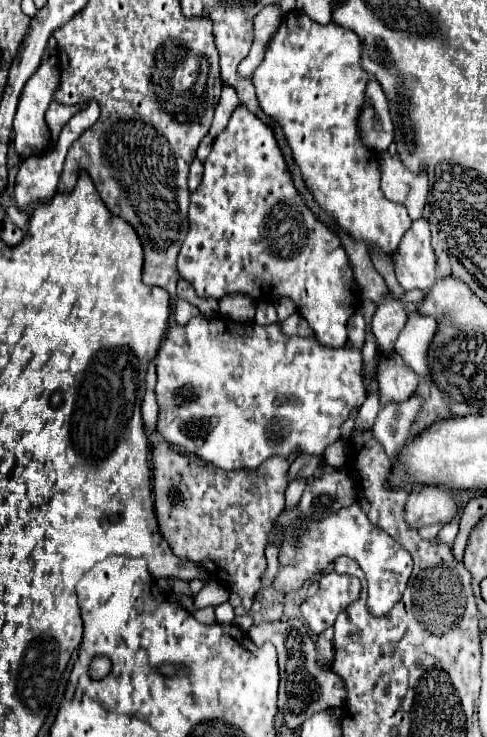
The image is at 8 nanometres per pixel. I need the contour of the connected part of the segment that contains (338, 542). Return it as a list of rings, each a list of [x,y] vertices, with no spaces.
[[[359,502],[351,504],[349,508],[341,508],[337,514],[331,514],[327,518],[319,518],[319,520],[303,520],[299,522],[301,536],[295,544],[297,548],[297,556],[293,558],[293,564],[281,566],[277,570],[277,576],[273,578],[273,588],[277,592],[289,594],[295,592],[303,586],[303,582],[315,578],[315,574],[321,574],[323,570],[327,570],[339,556],[349,556],[355,558],[361,566],[361,570],[365,572],[365,578],[369,582],[369,598],[367,598],[367,606],[375,616],[387,616],[387,612],[393,608],[393,604],[397,604],[397,600],[401,600],[405,586],[409,582],[411,576],[411,568],[413,568],[413,560],[409,556],[409,552],[405,552],[405,548],[401,548],[401,544],[397,544],[393,538],[389,538],[381,528],[369,524],[365,512],[361,510]]]

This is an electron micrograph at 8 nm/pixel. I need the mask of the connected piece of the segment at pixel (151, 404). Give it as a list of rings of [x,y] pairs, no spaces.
[[[155,362],[149,364],[147,368],[147,378],[145,378],[145,396],[143,396],[143,406],[141,406],[141,414],[143,414],[143,422],[147,426],[149,432],[155,432],[153,424],[157,418],[157,402],[155,402]]]

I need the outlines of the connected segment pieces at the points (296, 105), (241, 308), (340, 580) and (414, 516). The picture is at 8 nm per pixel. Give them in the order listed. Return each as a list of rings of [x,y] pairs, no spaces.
[[[295,10],[283,18],[279,30],[269,40],[263,60],[255,68],[251,82],[255,86],[257,100],[263,112],[281,124],[293,150],[295,164],[301,168],[303,180],[313,192],[315,202],[331,218],[335,218],[341,228],[347,230],[355,240],[363,240],[367,246],[379,246],[385,254],[391,256],[397,250],[397,244],[401,242],[401,236],[409,228],[411,220],[401,204],[383,200],[379,188],[381,172],[377,154],[369,152],[359,140],[357,116],[363,106],[365,84],[369,82],[369,78],[371,76],[365,74],[365,70],[361,68],[361,40],[357,40],[355,32],[335,22],[323,26],[319,22],[313,22],[303,12]]]
[[[229,294],[219,300],[221,316],[237,322],[251,322],[255,318],[255,300],[241,294]]]
[[[329,572],[319,580],[319,590],[301,604],[301,614],[309,624],[311,632],[321,634],[325,628],[333,626],[339,612],[359,598],[361,584],[355,576]]]
[[[419,486],[411,488],[405,502],[405,522],[409,528],[421,528],[429,524],[447,524],[457,512],[451,504],[451,494],[445,488]]]

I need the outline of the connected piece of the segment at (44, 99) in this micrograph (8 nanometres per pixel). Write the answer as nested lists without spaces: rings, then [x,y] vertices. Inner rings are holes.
[[[45,56],[41,60],[37,72],[27,80],[27,84],[19,96],[17,114],[13,120],[13,132],[17,130],[17,136],[15,136],[17,154],[33,156],[49,146],[51,134],[49,134],[49,126],[45,124],[45,108],[49,108],[49,104],[53,100],[53,88],[57,88],[57,80],[59,80],[59,60],[57,60],[57,56]]]

